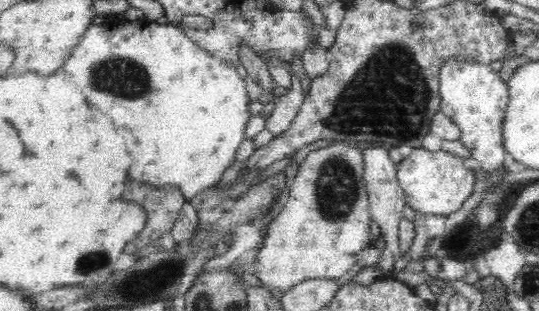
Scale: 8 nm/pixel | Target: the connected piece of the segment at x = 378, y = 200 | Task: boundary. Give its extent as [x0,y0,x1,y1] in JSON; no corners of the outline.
[362,145,405,273]

